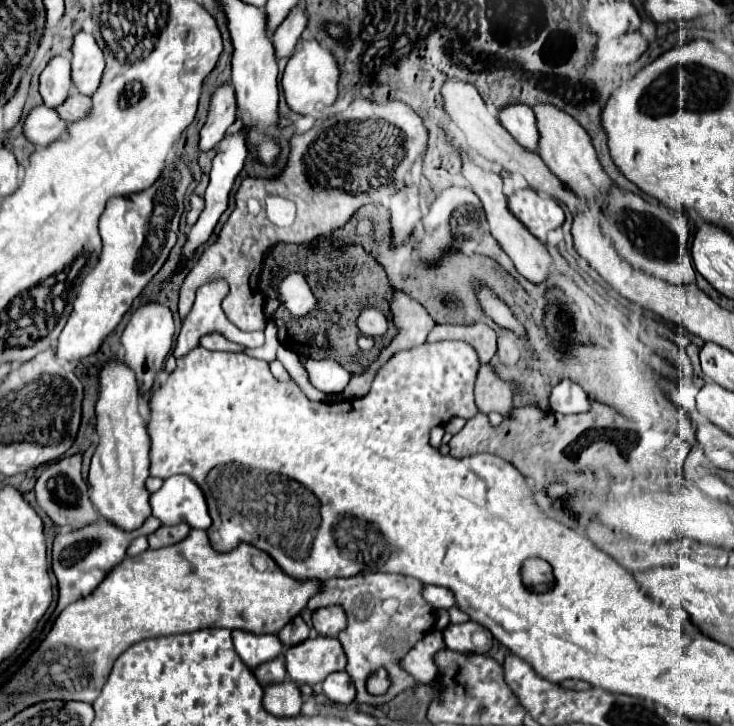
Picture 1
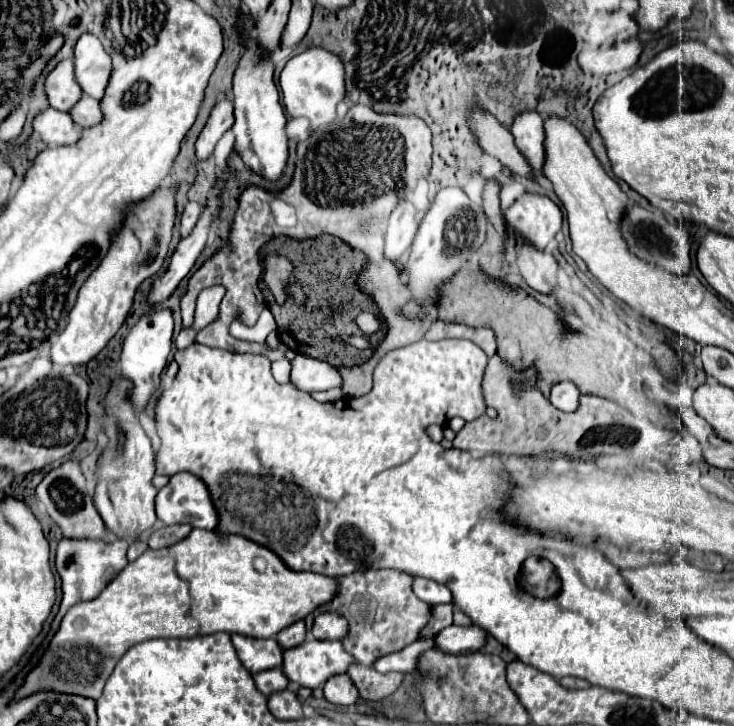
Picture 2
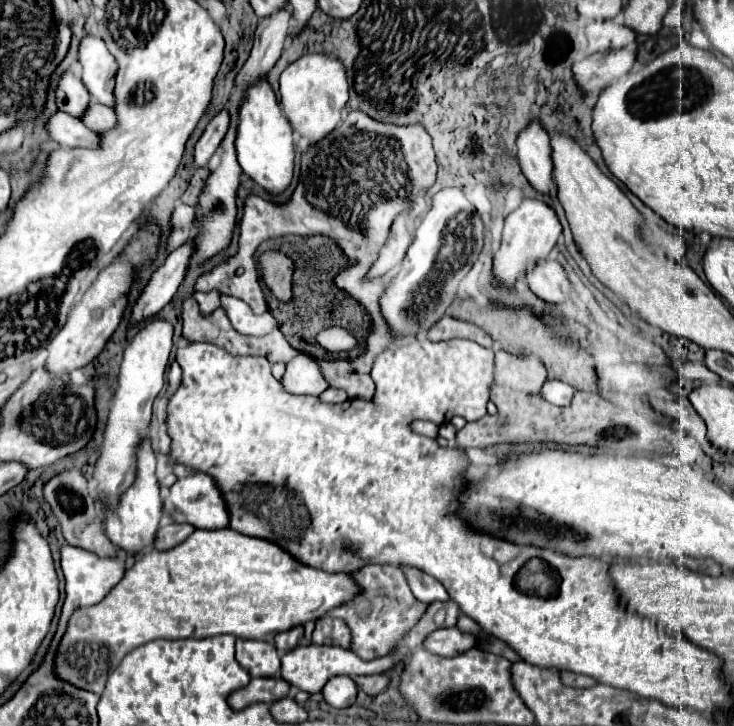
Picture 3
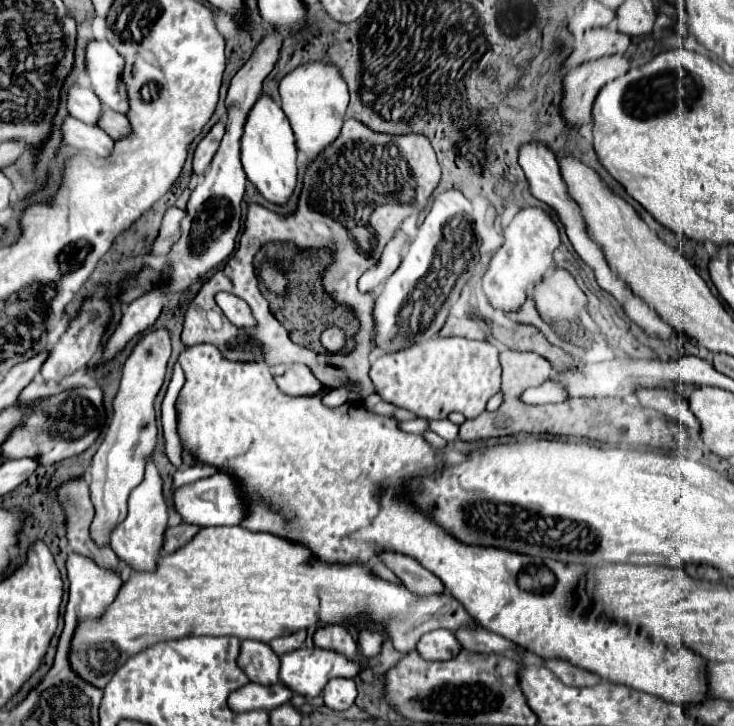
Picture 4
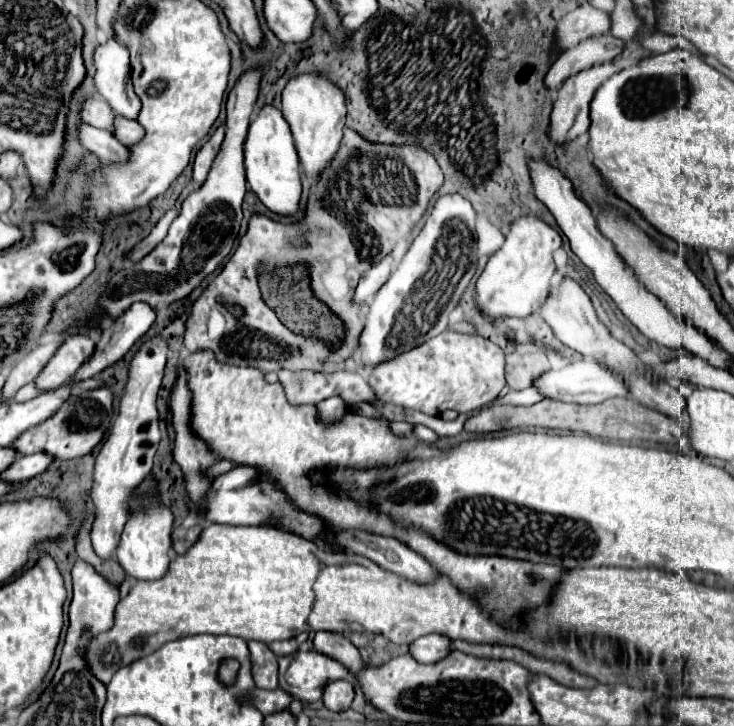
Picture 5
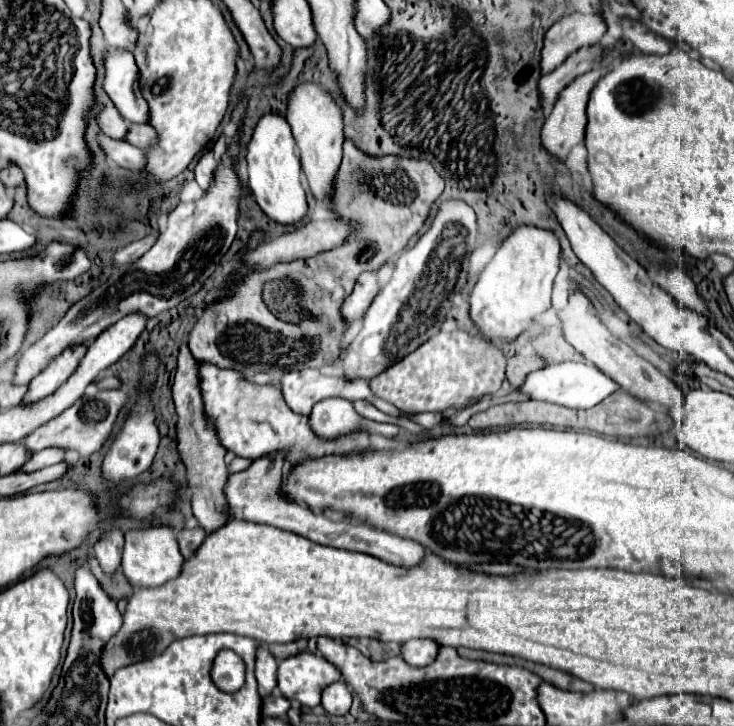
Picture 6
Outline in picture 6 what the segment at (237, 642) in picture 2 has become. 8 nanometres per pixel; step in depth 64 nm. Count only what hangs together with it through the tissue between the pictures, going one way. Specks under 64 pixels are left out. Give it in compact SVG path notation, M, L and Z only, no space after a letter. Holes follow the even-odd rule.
M262 648L256 656L256 678L258 678L258 692L262 698L270 696L270 692L276 688L276 658L270 656L266 648Z

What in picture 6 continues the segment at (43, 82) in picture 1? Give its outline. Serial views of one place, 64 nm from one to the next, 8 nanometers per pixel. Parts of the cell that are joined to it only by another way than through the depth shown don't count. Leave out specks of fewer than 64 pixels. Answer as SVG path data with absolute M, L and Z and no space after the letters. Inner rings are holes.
M106 106L104 110L98 110L96 116L98 116L98 122L100 122L102 132L104 132L108 138L124 140L126 132L128 132L128 122L120 116L120 112L116 112L114 106Z

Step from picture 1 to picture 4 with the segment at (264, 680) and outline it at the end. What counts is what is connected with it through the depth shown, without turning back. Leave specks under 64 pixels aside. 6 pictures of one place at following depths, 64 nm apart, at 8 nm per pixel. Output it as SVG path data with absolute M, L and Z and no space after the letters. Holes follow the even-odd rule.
M250 682L236 692L230 694L228 704L232 710L274 710L282 704L288 704L292 698L292 692L284 684L274 684L274 686L262 686L256 682Z

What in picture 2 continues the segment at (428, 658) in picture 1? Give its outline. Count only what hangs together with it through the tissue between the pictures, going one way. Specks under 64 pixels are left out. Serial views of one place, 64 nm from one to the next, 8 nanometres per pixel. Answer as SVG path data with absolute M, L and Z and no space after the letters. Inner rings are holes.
M432 638L430 640L422 640L422 642L412 642L410 646L402 648L400 652L386 654L380 660L376 660L374 662L374 670L378 670L380 674L392 672L392 670L394 672L414 672L418 656L428 648L432 648Z

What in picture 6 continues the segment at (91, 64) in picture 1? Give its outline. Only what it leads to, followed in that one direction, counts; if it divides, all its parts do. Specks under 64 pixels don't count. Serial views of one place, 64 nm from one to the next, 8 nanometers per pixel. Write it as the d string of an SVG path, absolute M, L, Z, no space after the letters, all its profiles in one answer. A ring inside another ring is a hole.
M110 50L106 56L104 90L124 120L148 124L148 102L140 96L140 70L132 52Z

